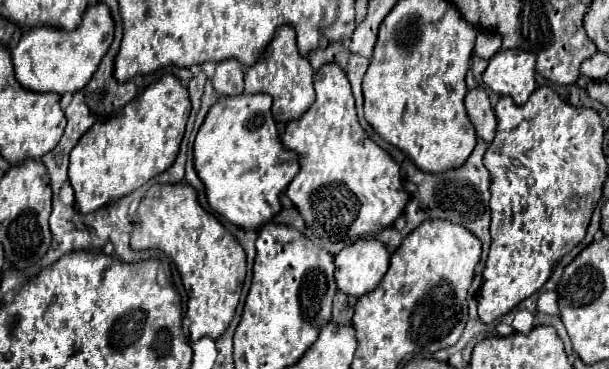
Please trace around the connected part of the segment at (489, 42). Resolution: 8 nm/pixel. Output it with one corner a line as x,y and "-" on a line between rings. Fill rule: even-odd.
478,32
474,52
476,52
480,58
490,60
490,58
500,50
500,44
502,44
500,34
482,34
482,32

